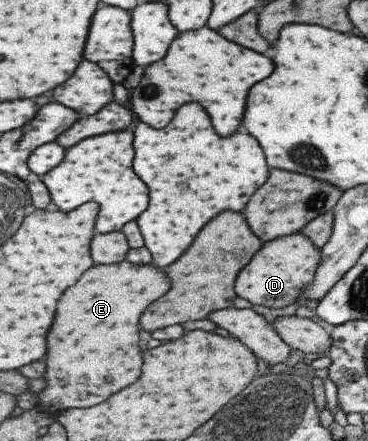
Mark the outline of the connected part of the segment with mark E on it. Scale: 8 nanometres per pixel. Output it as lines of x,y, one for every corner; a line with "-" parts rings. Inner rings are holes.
124,260
116,264
92,266
80,276
76,284
72,284
72,288
66,288
56,304
56,316
50,332
46,334
46,388
36,394
38,410
57,415
59,411
67,408
88,408
106,400
120,388
132,384
138,378
142,366
142,356
138,350
138,318
144,308
162,294
166,294
168,288
168,276
162,270
148,264
134,266

